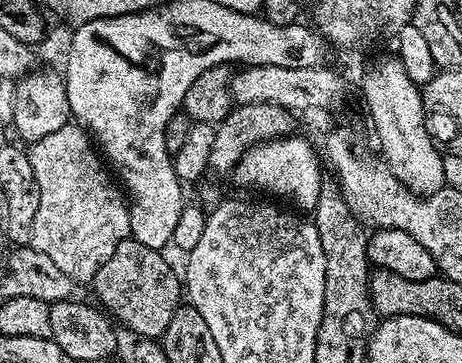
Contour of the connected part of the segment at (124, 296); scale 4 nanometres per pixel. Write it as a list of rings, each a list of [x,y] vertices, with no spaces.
[[[130,236],[107,256],[91,283],[91,289],[97,293],[96,301],[118,323],[121,321],[131,333],[137,334],[133,336],[138,339],[160,340],[167,332],[167,324],[171,324],[171,316],[175,316],[177,307],[183,302],[182,279],[165,256],[162,251],[147,248],[147,244],[139,244],[139,240]]]

